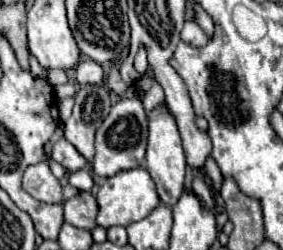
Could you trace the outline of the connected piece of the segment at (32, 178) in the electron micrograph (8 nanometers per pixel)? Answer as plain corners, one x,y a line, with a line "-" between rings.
48,163
28,167
22,179
22,187
42,203
58,203
58,205
64,203
60,181
52,175

